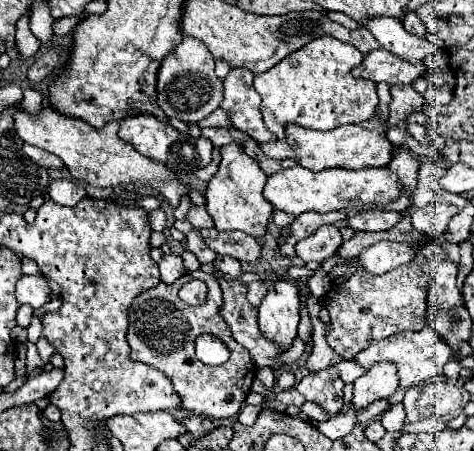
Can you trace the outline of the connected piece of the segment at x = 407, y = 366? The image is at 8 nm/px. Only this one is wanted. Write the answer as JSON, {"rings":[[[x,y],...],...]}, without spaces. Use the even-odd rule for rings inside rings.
{"rings":[[[425,326],[419,332],[401,332],[383,340],[371,340],[371,344],[365,350],[361,350],[353,360],[361,364],[365,370],[369,370],[377,362],[395,362],[395,366],[399,368],[399,386],[411,388],[429,380],[431,376],[443,374],[443,366],[449,362],[451,354],[453,348],[443,338],[439,338],[429,326]]]}

